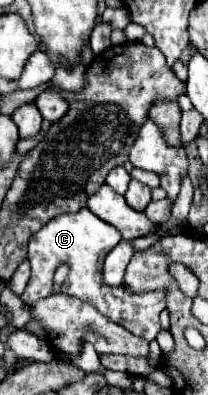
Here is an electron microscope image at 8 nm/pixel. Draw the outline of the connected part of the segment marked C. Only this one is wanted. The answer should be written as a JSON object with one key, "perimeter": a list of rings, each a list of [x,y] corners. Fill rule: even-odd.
{"perimeter":[[[81,209],[79,213],[63,213],[51,219],[45,229],[37,231],[29,241],[29,263],[31,263],[31,279],[27,283],[21,299],[25,303],[33,303],[41,297],[53,295],[53,275],[55,269],[63,263],[69,265],[69,273],[59,293],[77,297],[81,301],[89,301],[95,305],[105,317],[123,325],[129,333],[153,341],[159,333],[159,315],[166,308],[166,295],[162,291],[147,292],[143,295],[127,293],[123,287],[111,287],[103,281],[103,261],[107,253],[119,245],[121,233],[113,229],[109,223],[99,221],[89,209]]]}

